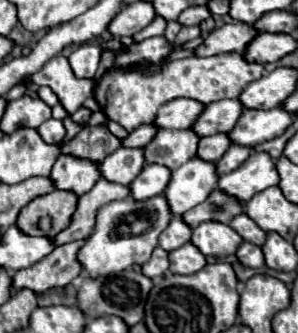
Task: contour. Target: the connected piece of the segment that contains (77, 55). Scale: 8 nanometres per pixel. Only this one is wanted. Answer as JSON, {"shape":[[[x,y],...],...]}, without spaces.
{"shape":[[[112,39],[112,41],[106,41],[106,43],[98,43],[98,45],[80,45],[78,49],[72,51],[72,55],[68,57],[68,63],[74,71],[76,77],[80,79],[94,79],[96,75],[96,69],[98,69],[98,63],[100,63],[100,53],[102,49],[118,49],[122,43]]]}

